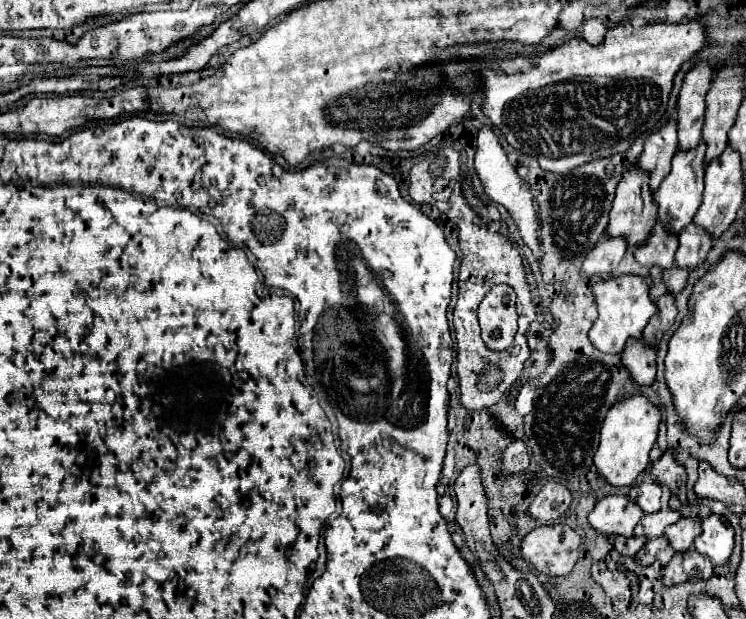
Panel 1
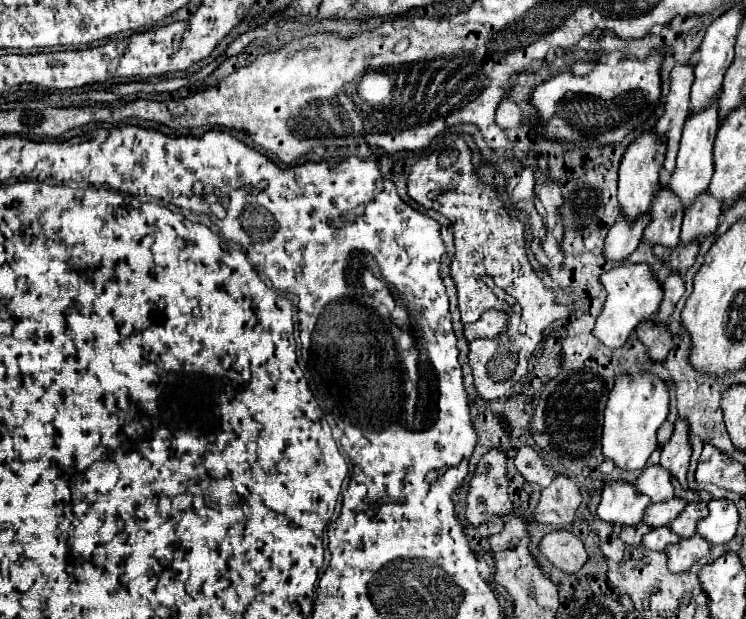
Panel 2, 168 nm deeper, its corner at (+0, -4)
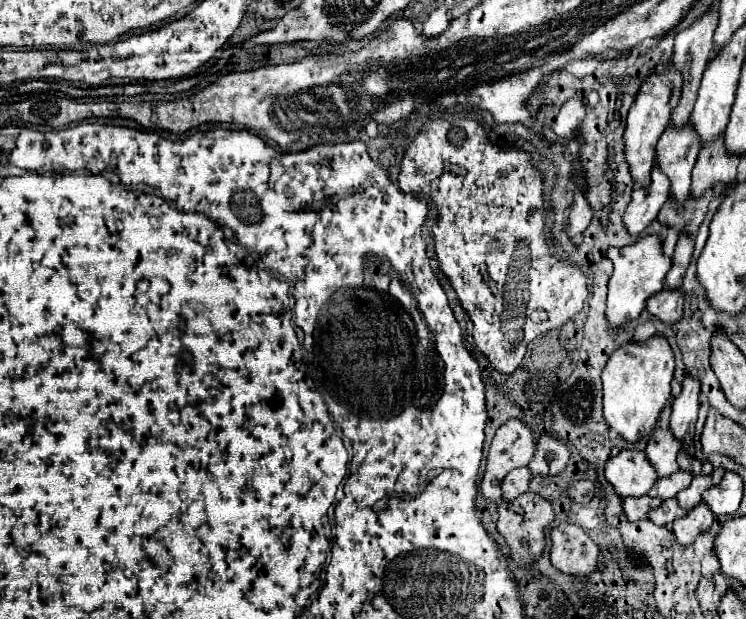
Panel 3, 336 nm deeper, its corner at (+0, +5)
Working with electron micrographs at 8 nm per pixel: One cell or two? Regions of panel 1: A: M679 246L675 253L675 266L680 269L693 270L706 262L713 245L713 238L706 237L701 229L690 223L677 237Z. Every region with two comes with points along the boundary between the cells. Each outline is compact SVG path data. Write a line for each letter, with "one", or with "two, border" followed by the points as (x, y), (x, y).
A: one

